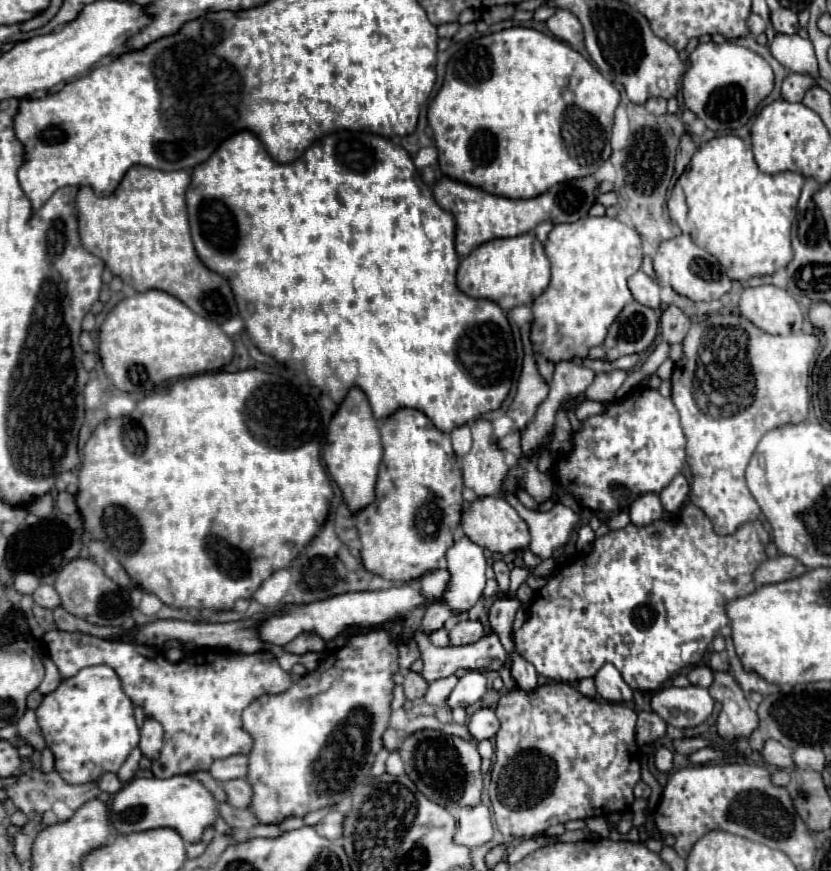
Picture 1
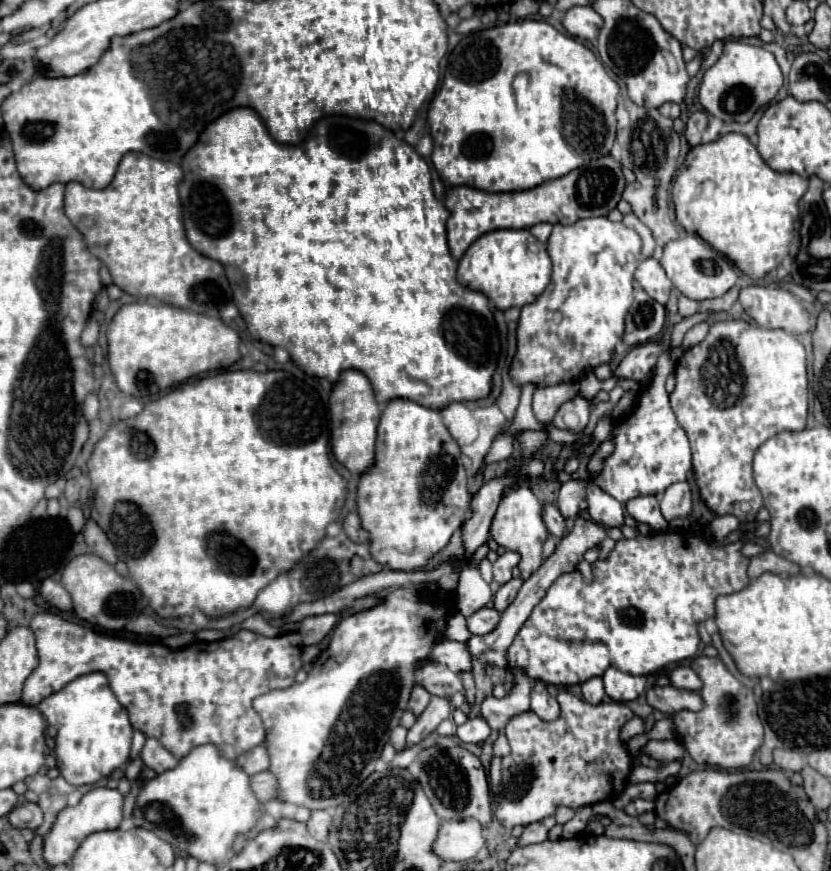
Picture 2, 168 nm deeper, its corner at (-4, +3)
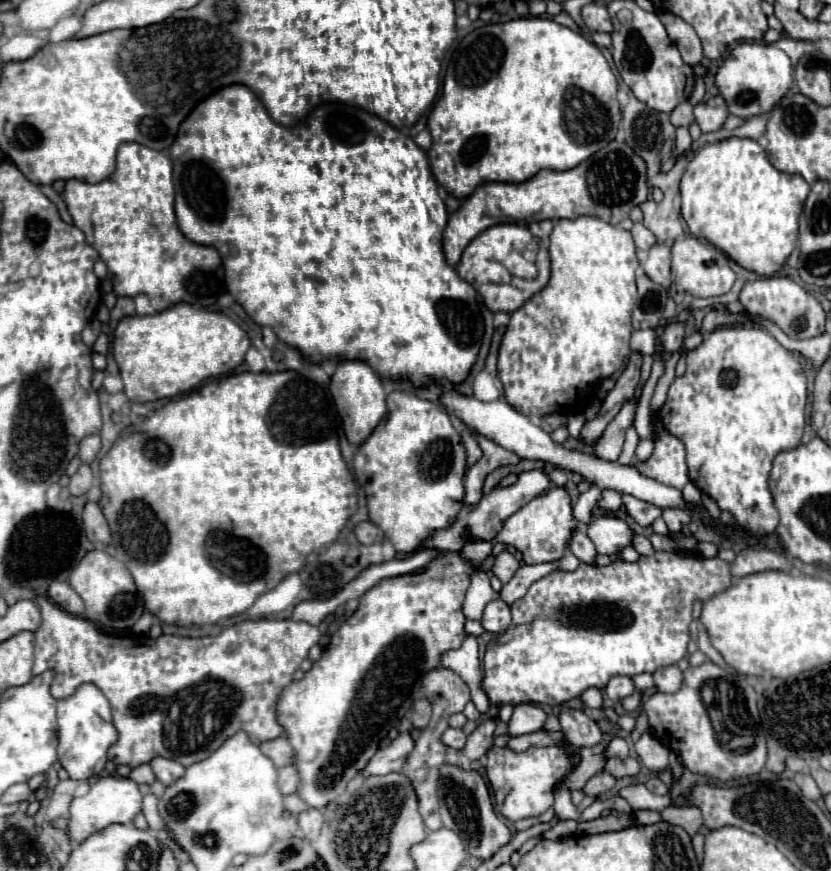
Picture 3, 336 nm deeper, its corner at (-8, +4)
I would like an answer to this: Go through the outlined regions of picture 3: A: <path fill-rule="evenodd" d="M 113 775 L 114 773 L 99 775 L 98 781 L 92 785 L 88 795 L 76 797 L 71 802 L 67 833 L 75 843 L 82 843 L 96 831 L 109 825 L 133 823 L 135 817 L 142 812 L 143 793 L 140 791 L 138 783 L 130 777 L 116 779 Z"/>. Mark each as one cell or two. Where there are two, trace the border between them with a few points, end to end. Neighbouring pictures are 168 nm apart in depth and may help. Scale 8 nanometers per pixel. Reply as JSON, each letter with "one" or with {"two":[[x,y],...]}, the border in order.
{"A":"one"}

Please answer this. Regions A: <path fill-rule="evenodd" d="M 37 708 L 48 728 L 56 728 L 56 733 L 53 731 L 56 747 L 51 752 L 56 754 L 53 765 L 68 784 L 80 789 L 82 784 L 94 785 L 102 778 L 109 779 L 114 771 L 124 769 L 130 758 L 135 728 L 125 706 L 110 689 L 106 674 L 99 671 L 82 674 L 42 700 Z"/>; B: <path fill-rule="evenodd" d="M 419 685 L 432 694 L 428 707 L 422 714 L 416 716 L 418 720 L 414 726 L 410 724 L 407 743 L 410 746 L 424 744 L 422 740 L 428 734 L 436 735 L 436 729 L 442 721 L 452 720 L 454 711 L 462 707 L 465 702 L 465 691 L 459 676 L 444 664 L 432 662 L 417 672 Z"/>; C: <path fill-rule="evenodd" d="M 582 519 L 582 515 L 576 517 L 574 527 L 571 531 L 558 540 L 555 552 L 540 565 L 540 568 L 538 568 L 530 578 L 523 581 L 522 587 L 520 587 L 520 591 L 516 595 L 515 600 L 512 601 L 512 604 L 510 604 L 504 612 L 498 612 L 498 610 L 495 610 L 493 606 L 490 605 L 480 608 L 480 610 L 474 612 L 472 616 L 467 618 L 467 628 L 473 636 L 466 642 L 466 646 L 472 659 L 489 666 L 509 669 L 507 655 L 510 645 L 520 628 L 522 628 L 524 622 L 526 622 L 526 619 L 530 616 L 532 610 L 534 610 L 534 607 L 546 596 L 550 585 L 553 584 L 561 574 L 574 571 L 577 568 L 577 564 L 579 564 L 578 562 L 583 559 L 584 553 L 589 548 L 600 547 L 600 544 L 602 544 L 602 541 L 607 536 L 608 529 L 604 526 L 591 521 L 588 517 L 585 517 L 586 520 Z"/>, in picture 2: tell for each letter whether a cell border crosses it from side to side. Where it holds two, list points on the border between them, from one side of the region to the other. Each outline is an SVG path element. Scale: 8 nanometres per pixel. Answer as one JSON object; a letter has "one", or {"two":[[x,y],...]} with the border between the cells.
{"A":"one","B":{"two":[[432,695],[447,697],[456,709]]},"C":{"two":[[501,612],[497,623],[490,631],[473,635]]}}

